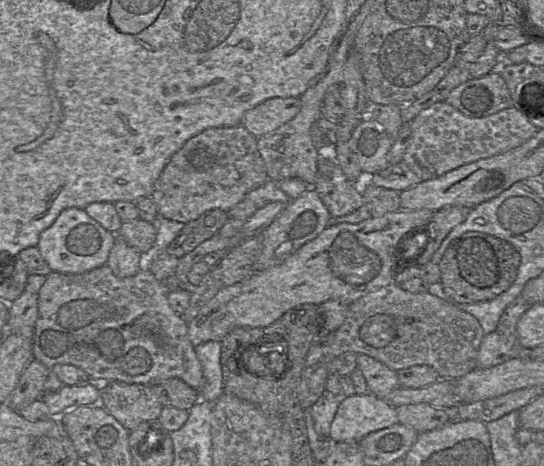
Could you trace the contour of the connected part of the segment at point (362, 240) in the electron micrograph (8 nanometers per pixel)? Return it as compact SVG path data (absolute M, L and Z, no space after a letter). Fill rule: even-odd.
M429 209L403 210L386 213L382 216L367 216L357 224L341 223L326 227L318 236L301 246L283 263L261 272L255 272L248 278L229 286L223 286L219 292L187 323L188 337L195 347L207 341L220 342L236 327L262 328L273 324L285 312L301 304L320 305L328 300L339 300L351 304L369 292L394 283L396 270L408 267L409 261L400 263L397 259L402 239L405 245L412 245L412 250L403 254L403 260L411 258L410 266L417 264L422 251L424 228L433 217L435 211Z

